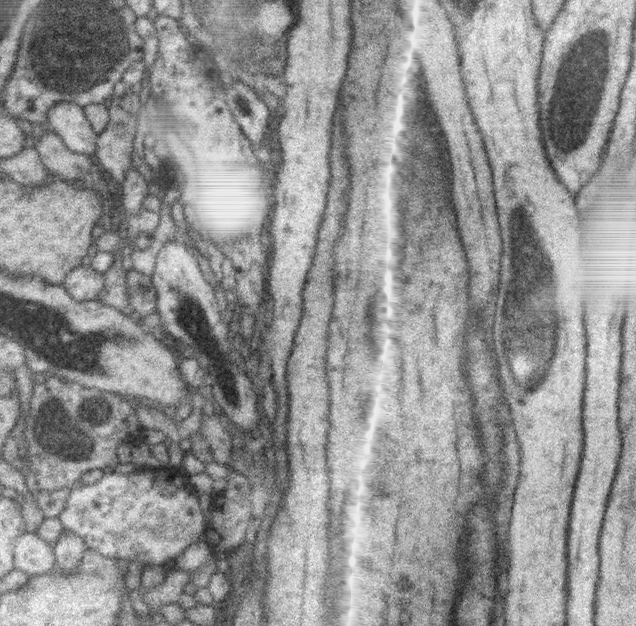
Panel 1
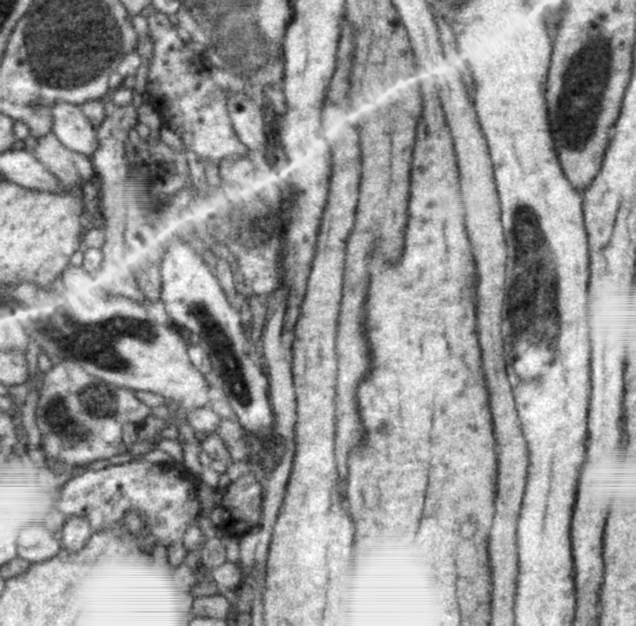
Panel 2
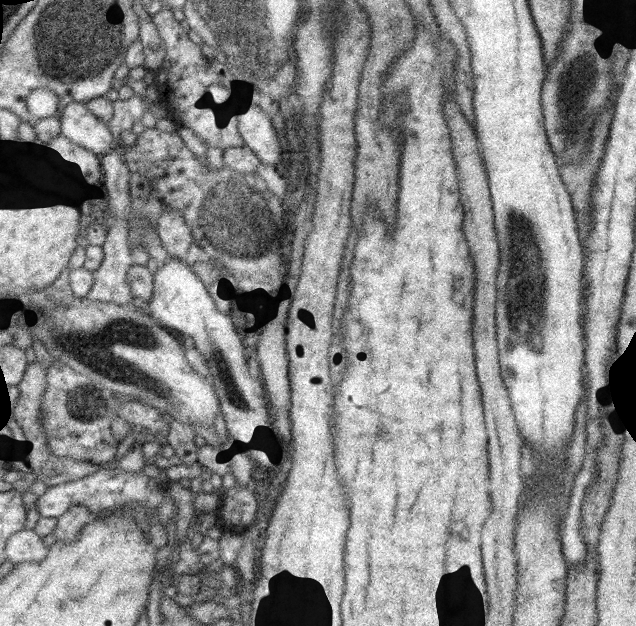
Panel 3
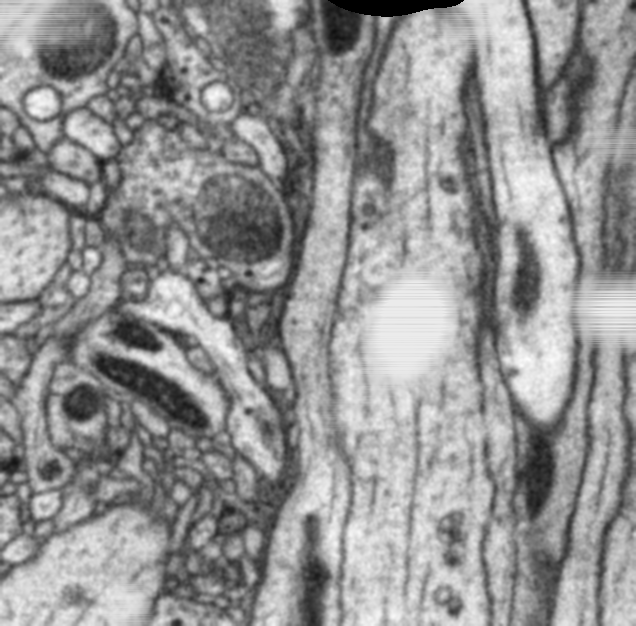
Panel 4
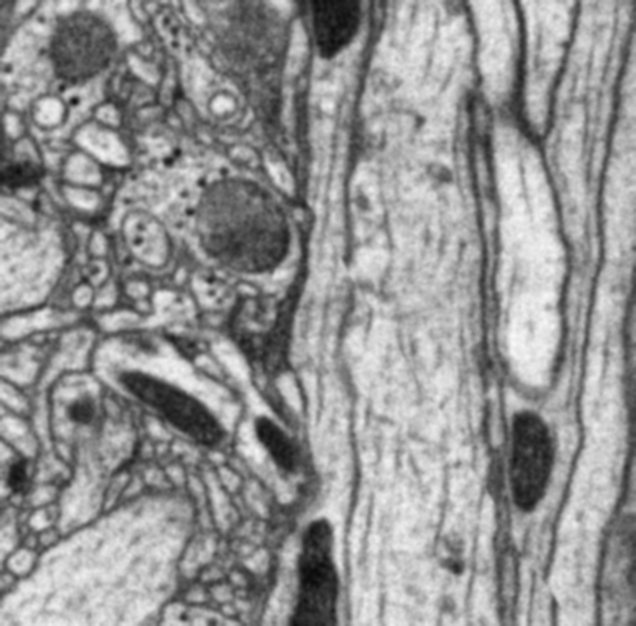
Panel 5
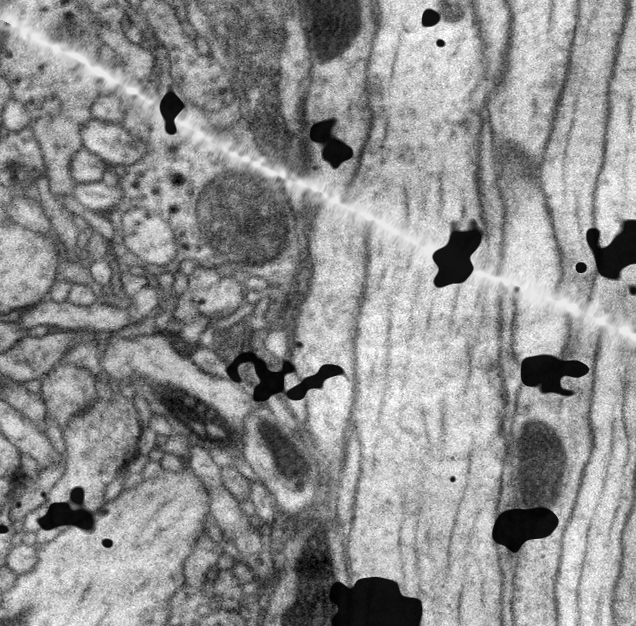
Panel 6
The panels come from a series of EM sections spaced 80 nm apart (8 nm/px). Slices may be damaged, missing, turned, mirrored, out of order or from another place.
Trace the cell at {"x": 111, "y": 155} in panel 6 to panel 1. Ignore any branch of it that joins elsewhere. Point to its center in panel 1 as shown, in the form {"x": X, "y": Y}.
{"x": 67, "y": 119}

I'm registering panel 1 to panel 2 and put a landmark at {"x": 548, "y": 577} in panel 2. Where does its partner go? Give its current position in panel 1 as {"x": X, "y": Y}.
{"x": 543, "y": 574}

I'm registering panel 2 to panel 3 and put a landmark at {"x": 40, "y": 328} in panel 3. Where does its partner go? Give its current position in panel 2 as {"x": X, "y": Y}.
{"x": 45, "y": 322}

